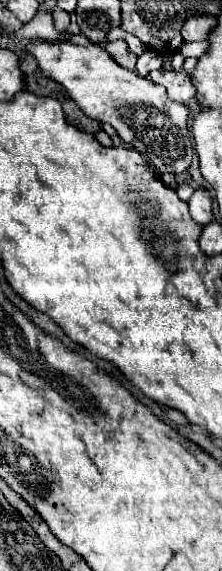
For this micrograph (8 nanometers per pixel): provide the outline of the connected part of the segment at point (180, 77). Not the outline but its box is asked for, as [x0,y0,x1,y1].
[150,69,196,103]

